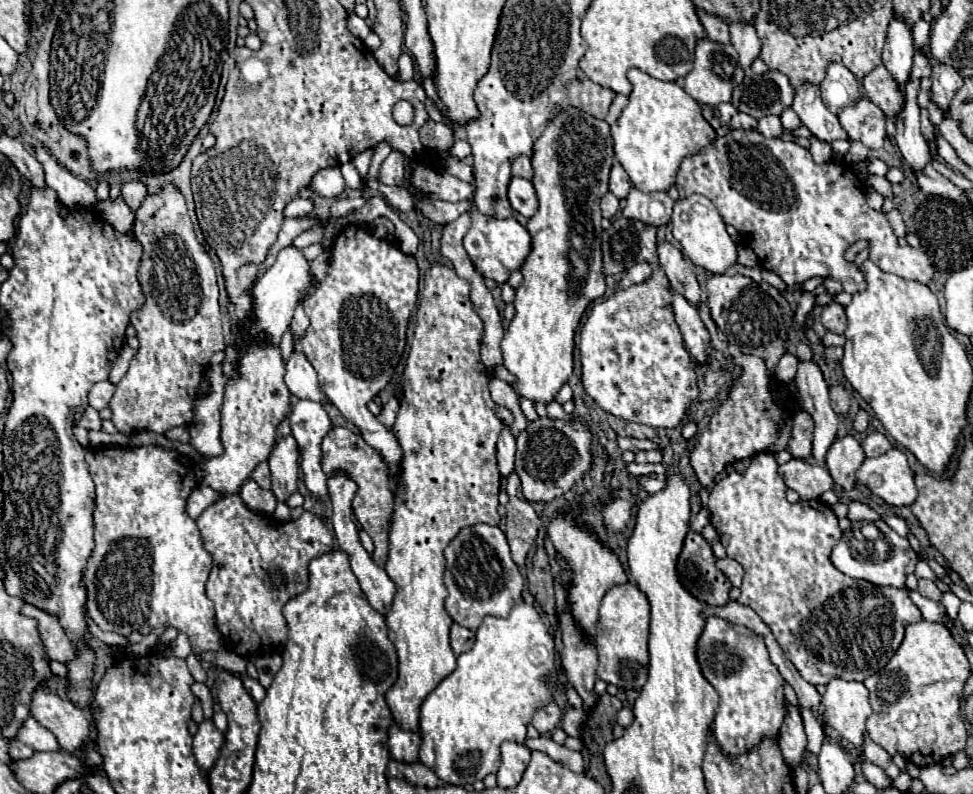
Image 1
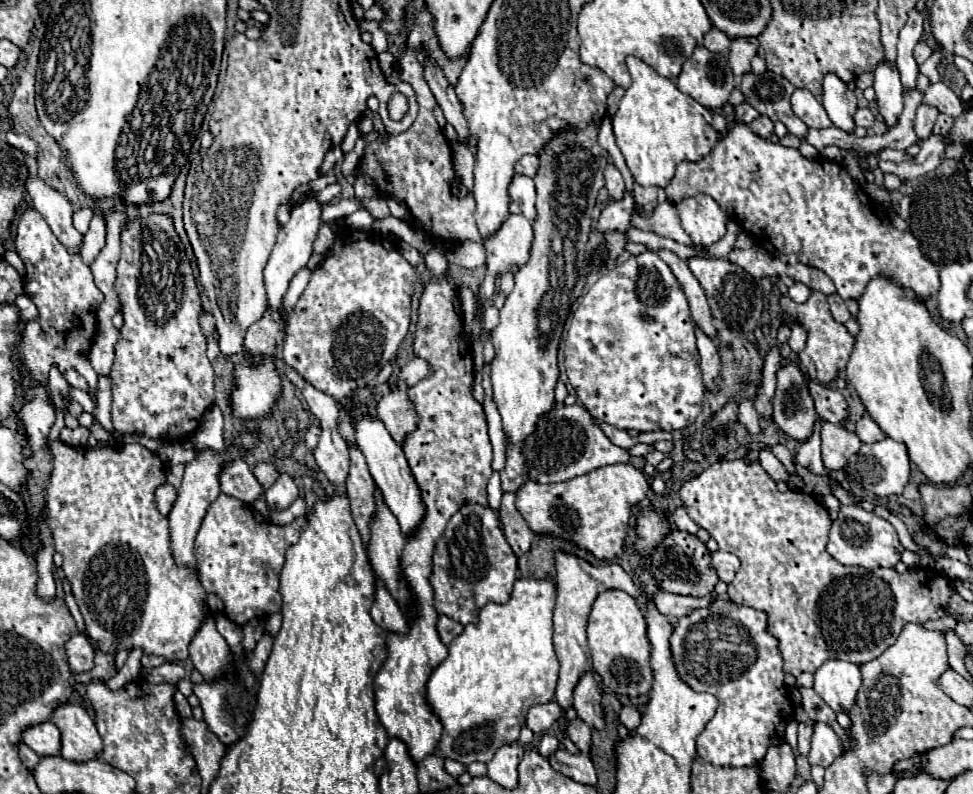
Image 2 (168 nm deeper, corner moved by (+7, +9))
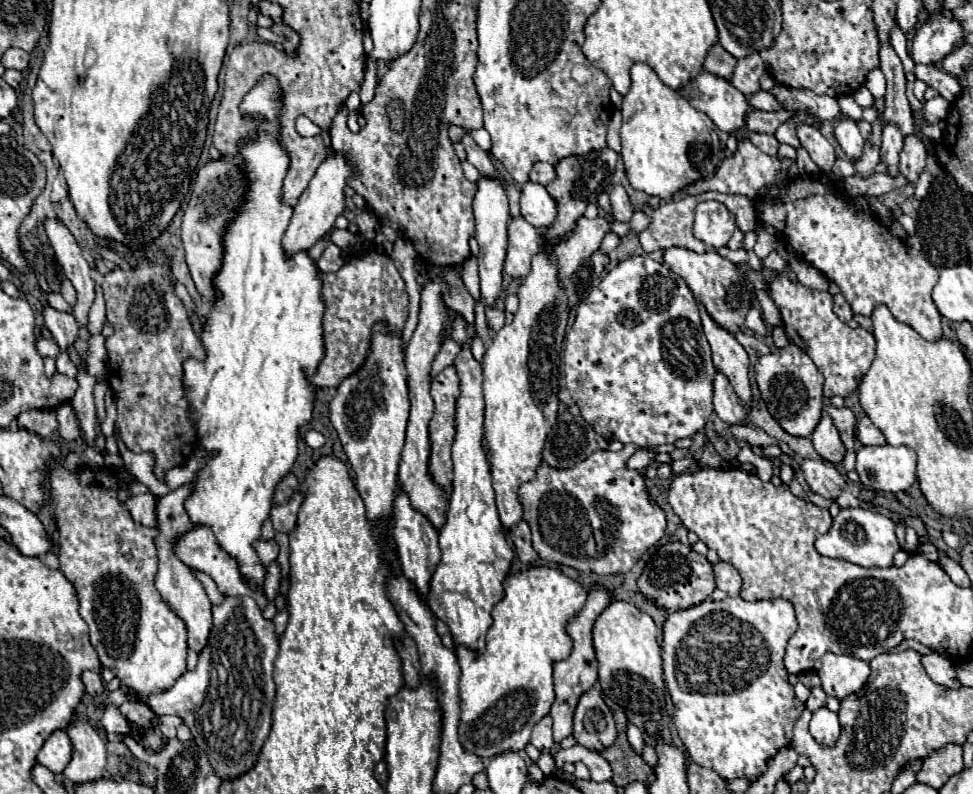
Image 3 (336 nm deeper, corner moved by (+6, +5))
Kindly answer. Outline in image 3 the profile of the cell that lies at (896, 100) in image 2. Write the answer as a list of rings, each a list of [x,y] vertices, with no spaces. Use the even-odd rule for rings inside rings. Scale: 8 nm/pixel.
[[[884,122],[882,146],[880,146],[880,162],[886,164],[886,174],[888,176],[898,176],[898,158],[900,158],[902,144],[904,144],[904,138],[902,138],[900,130],[894,124]]]

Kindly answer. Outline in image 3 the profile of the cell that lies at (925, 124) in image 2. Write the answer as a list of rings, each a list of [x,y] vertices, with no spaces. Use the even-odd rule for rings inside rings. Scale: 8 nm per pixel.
[[[916,134],[904,140],[904,148],[900,152],[900,174],[908,180],[908,184],[916,184],[924,170],[926,146],[916,138]]]

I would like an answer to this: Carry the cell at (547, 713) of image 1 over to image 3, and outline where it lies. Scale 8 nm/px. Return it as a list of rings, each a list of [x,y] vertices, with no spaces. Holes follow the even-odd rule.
[[[544,716],[532,730],[532,740],[530,740],[540,752],[542,750],[550,750],[554,746],[554,740],[552,740],[552,718],[550,716]]]

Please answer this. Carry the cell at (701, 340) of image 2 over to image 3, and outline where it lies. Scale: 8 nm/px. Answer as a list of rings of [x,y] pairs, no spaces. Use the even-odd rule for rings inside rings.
[[[718,372],[714,380],[714,410],[722,422],[728,426],[734,424],[750,424],[746,408],[740,404],[740,398],[732,392],[732,386],[728,384],[728,378]]]

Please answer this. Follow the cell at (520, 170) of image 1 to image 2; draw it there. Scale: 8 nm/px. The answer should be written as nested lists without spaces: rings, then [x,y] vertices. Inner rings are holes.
[[[533,154],[523,156],[523,158],[515,164],[515,172],[517,172],[517,174],[525,174],[525,176],[531,176],[531,178],[535,176],[537,168],[539,168],[539,158],[533,156]]]

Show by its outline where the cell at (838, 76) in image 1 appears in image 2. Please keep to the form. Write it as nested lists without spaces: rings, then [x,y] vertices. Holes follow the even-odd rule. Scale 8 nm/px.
[[[829,72],[823,78],[821,102],[823,102],[831,122],[837,128],[841,128],[845,132],[853,132],[855,124],[853,124],[851,116],[857,108],[857,96],[853,90],[847,88],[847,84],[835,72]]]

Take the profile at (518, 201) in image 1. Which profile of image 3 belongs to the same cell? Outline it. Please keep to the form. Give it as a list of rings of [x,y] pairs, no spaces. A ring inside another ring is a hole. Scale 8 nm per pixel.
[[[526,182],[522,186],[522,216],[536,228],[550,226],[556,220],[556,200],[546,192],[542,184]]]

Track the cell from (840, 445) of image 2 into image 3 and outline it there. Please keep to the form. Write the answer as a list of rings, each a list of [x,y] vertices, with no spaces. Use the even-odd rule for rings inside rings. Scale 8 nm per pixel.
[[[822,414],[816,430],[812,432],[812,444],[814,444],[814,450],[832,464],[838,464],[844,458],[844,444],[828,414]]]

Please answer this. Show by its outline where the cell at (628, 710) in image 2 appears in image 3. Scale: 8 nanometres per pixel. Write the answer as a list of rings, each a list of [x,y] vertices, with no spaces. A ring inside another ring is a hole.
[[[628,724],[628,742],[630,742],[630,746],[632,746],[632,750],[636,754],[642,754],[642,750],[644,750],[644,736],[634,724]]]

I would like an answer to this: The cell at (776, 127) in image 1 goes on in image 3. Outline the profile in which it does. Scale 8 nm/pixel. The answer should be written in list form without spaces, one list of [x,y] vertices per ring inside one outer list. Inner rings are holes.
[[[752,132],[750,134],[750,142],[756,146],[756,148],[760,148],[764,154],[768,154],[768,156],[776,156],[778,154],[778,140],[774,138],[774,136],[764,136],[764,134],[756,134],[756,132]]]

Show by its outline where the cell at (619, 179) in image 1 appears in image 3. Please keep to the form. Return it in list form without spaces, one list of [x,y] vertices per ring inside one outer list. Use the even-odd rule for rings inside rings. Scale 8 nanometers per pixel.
[[[614,186],[612,192],[610,192],[610,202],[612,202],[612,216],[614,220],[618,222],[630,222],[632,214],[634,214],[634,208],[628,200],[628,194],[622,186]]]

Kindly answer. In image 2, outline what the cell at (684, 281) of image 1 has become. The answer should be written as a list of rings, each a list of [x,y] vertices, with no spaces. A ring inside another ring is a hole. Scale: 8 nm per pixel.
[[[659,250],[657,252],[659,258],[663,262],[667,262],[667,266],[671,268],[671,272],[675,274],[675,278],[679,280],[679,284],[683,286],[683,292],[687,296],[689,308],[691,308],[691,316],[695,320],[695,324],[699,324],[699,328],[703,328],[703,332],[707,332],[707,336],[715,338],[715,328],[711,324],[711,312],[709,312],[709,304],[705,298],[705,292],[701,288],[701,284],[697,282],[697,278],[693,276],[693,272],[689,270],[687,262],[681,260],[675,252],[671,250]]]

